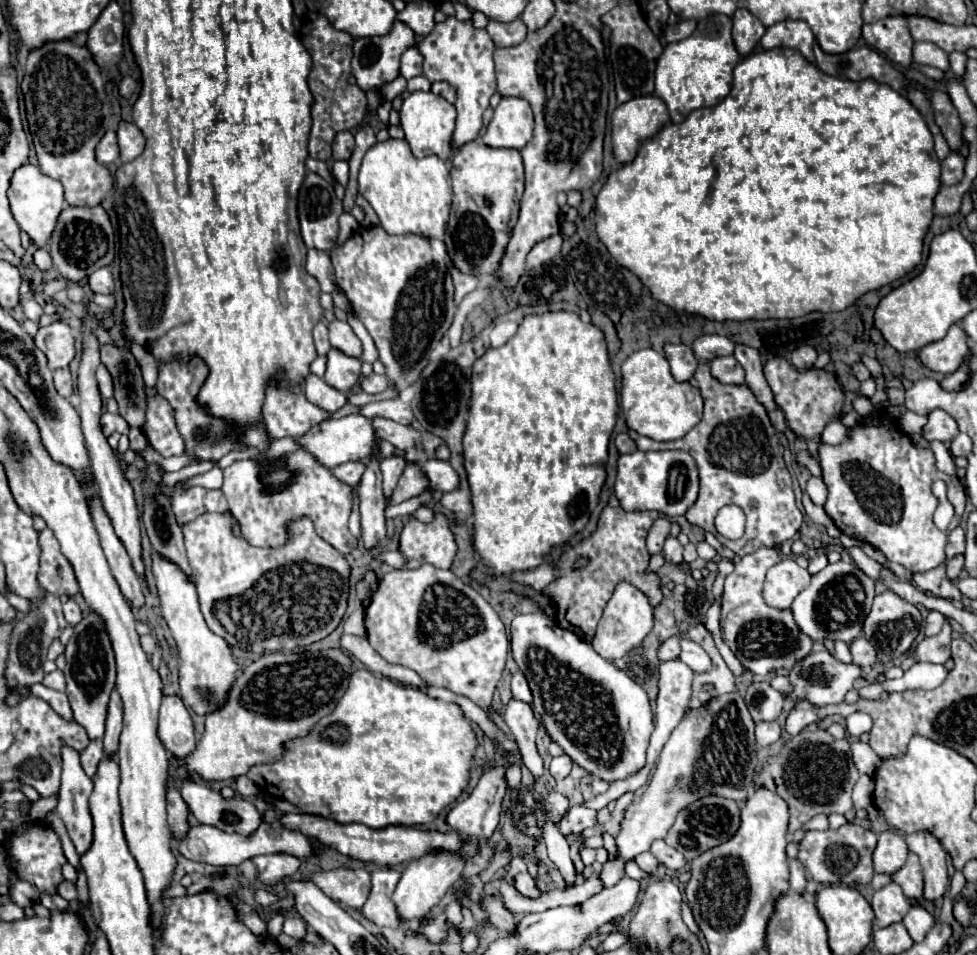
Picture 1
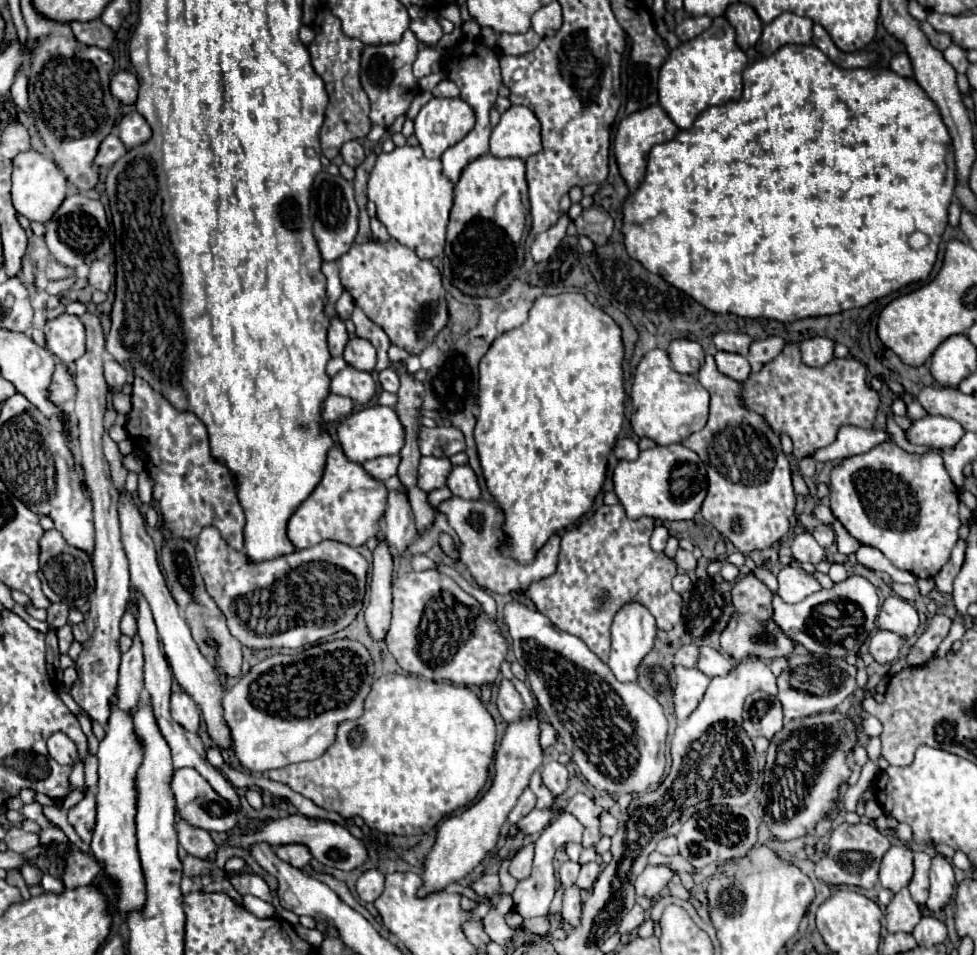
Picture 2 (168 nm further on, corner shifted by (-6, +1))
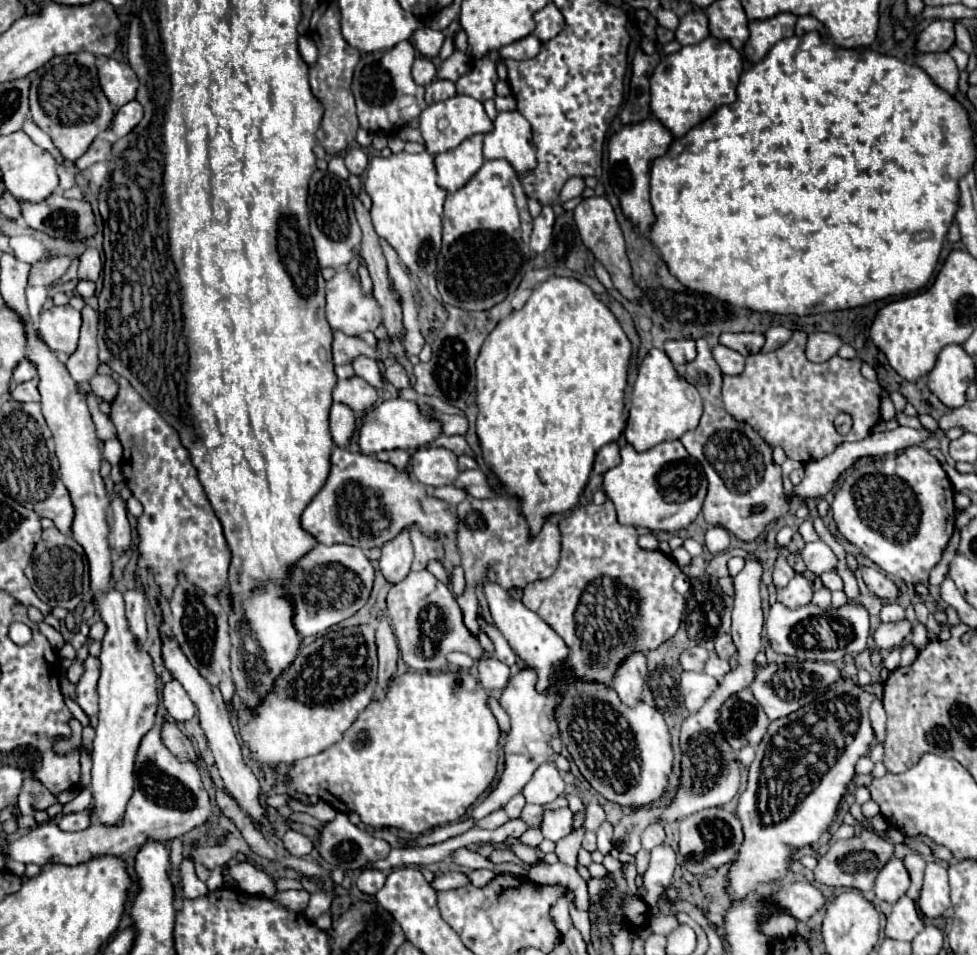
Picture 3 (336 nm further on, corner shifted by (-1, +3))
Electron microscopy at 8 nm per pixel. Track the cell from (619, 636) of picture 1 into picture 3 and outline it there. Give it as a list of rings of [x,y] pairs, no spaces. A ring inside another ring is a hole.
[[[629,654],[625,662],[617,668],[617,674],[613,678],[613,688],[619,694],[619,698],[627,704],[633,706],[635,702],[641,700],[643,684],[647,676],[647,666],[645,666],[645,654]]]

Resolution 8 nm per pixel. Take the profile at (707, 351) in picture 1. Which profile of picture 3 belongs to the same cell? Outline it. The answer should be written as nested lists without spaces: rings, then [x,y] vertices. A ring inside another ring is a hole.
[[[725,332],[725,334],[719,336],[719,344],[727,346],[731,350],[737,350],[743,356],[759,352],[763,342],[765,342],[763,334],[733,334],[733,332]]]

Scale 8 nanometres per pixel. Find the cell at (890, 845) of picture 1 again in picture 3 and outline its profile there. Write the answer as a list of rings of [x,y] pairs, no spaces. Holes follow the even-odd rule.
[[[891,858],[881,874],[877,874],[875,878],[875,896],[879,900],[887,900],[889,904],[895,904],[909,888],[909,872],[905,870],[905,864],[901,858]]]

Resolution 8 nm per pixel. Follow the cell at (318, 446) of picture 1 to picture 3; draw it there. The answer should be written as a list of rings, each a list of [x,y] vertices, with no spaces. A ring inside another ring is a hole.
[[[395,398],[395,400],[385,400],[381,404],[377,404],[375,408],[367,410],[367,414],[363,416],[361,428],[355,434],[355,440],[357,440],[359,450],[363,454],[371,456],[371,454],[377,454],[381,450],[395,450],[395,448],[413,450],[413,448],[421,448],[427,442],[435,440],[439,434],[441,434],[441,424],[437,420],[423,416],[415,402]]]

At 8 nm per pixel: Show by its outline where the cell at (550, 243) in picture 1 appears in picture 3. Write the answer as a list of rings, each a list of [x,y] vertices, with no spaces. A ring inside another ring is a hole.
[[[543,206],[543,212],[533,220],[533,232],[531,232],[531,250],[541,254],[551,242],[553,236],[553,224],[555,224],[555,214],[551,206]]]

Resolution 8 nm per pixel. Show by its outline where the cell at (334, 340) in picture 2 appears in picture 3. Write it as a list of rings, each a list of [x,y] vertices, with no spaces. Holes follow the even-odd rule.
[[[339,330],[333,332],[333,362],[335,364],[351,364],[361,354],[377,358],[375,348],[367,346],[363,340],[341,334]]]

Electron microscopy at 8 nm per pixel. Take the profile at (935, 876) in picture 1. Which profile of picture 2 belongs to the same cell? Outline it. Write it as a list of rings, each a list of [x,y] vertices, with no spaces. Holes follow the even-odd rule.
[[[934,856],[930,868],[930,896],[926,900],[926,908],[930,912],[942,910],[954,894],[954,884],[956,882],[952,864],[944,856]]]

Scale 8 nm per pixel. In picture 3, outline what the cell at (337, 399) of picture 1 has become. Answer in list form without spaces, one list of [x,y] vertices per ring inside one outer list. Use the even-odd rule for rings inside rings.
[[[333,402],[331,414],[329,414],[329,426],[331,426],[331,436],[333,436],[335,444],[345,448],[355,434],[355,414],[353,414],[353,410],[349,410],[349,406],[345,406],[345,404]]]

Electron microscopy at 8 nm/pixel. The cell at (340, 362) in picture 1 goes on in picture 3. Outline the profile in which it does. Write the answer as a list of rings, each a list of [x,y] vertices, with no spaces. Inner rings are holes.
[[[353,376],[339,380],[333,388],[333,400],[347,404],[355,414],[365,414],[377,400],[377,390],[369,386],[363,378]]]

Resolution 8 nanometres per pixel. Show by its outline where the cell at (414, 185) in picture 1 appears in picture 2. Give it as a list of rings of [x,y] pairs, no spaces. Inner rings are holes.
[[[420,146],[394,148],[390,154],[382,152],[368,180],[368,200],[376,204],[378,220],[394,240],[414,250],[422,260],[434,260],[444,250],[452,190],[454,184],[442,176],[442,162],[426,158]]]

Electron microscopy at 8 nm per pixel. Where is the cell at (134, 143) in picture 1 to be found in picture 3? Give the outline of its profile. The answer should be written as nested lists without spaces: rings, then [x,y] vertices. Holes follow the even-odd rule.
[[[137,100],[127,102],[125,106],[117,108],[111,130],[115,132],[117,138],[123,138],[125,134],[129,134],[141,122],[141,118],[143,118],[143,106]]]

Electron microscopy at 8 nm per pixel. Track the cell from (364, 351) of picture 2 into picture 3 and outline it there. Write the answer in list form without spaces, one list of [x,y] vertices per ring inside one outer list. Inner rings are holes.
[[[367,356],[355,358],[353,360],[353,370],[355,370],[357,376],[361,376],[363,380],[367,380],[377,390],[383,386],[383,376],[381,376],[379,366],[377,366],[377,362],[373,358],[367,358]]]

